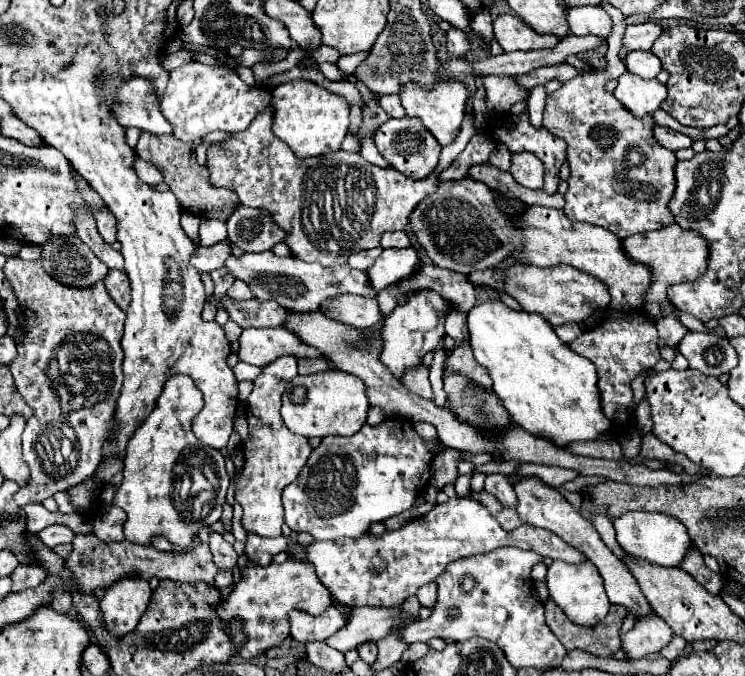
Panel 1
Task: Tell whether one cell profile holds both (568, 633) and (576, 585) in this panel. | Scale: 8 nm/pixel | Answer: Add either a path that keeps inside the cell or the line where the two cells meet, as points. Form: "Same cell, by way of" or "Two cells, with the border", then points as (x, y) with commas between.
Two cells, with the border (549, 599), (554, 600), (555, 604), (563, 611), (563, 614), (566, 614), (566, 617), (576, 625), (591, 627), (596, 626), (598, 623)

